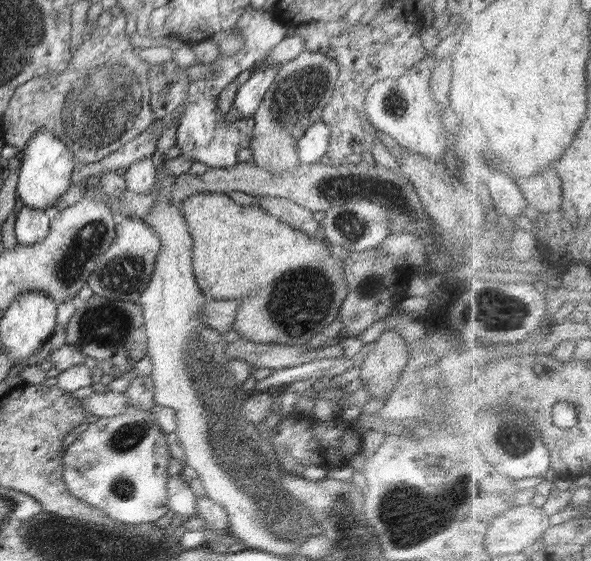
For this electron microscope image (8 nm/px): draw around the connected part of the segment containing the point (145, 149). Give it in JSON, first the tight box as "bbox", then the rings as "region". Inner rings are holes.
{"bbox":[71,122,157,185],"region":[[[153,122],[145,132],[141,132],[137,138],[124,144],[115,152],[105,155],[103,159],[85,164],[78,162],[75,170],[71,173],[71,182],[75,185],[81,185],[82,180],[89,176],[99,176],[99,174],[115,171],[120,168],[126,168],[129,165],[153,155],[155,152],[157,138],[155,138],[155,125]]]}

